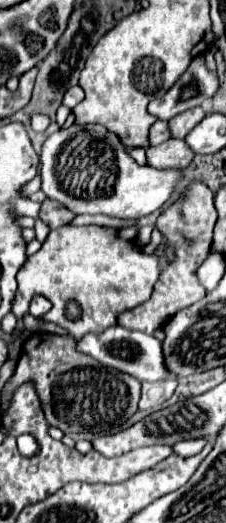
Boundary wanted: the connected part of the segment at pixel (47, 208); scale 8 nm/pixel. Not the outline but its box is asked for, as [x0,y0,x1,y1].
[40,200,76,230]

